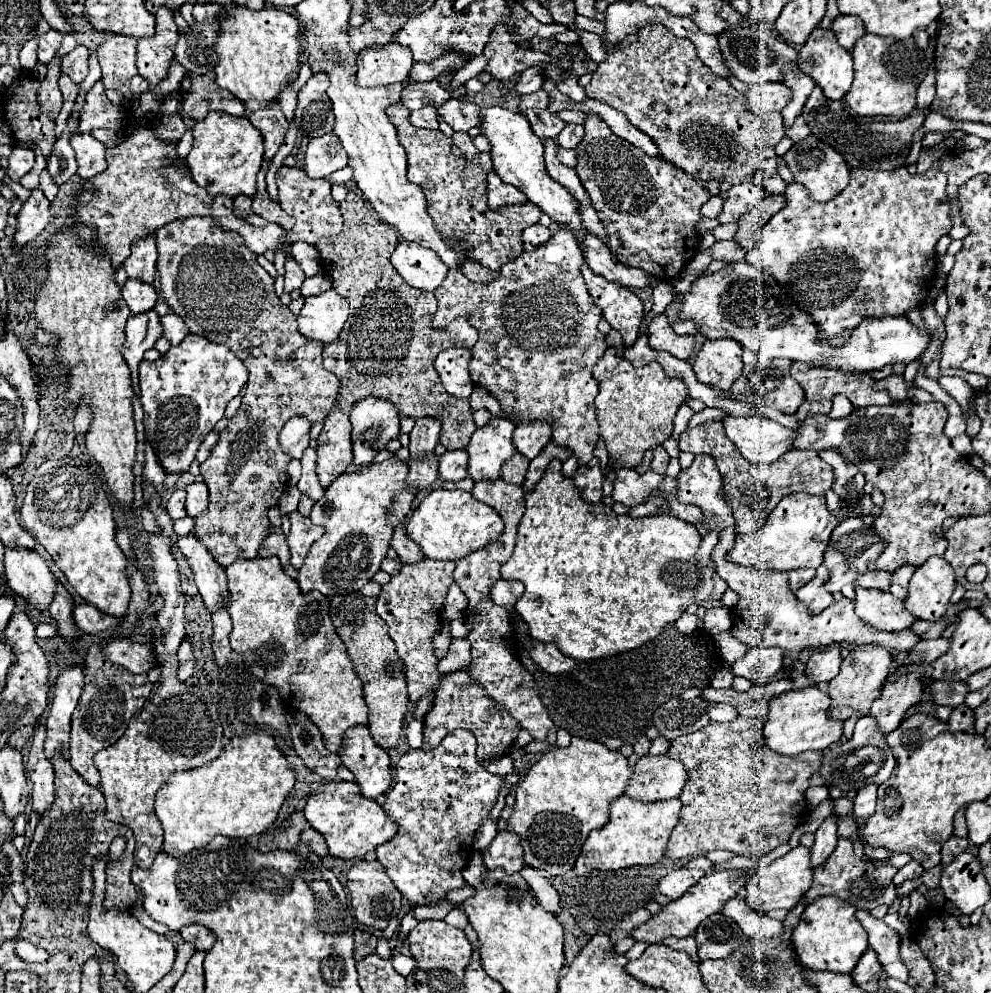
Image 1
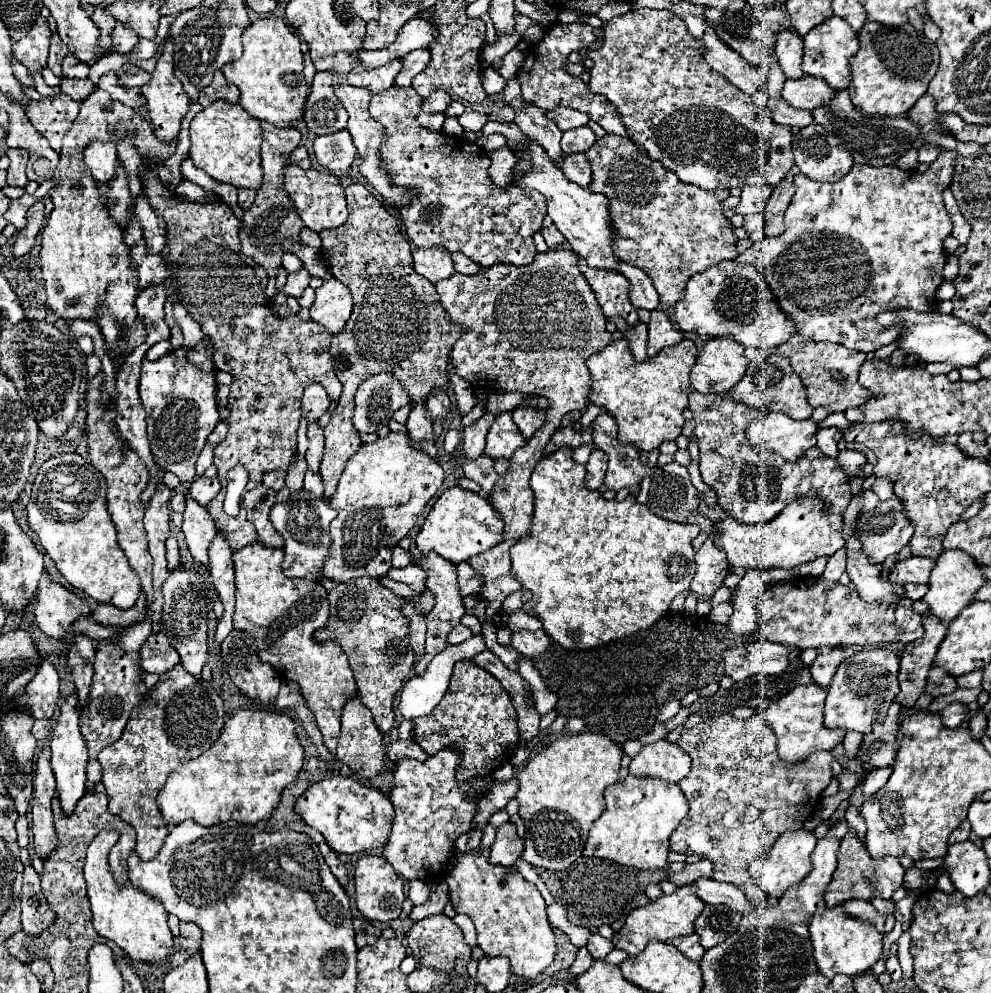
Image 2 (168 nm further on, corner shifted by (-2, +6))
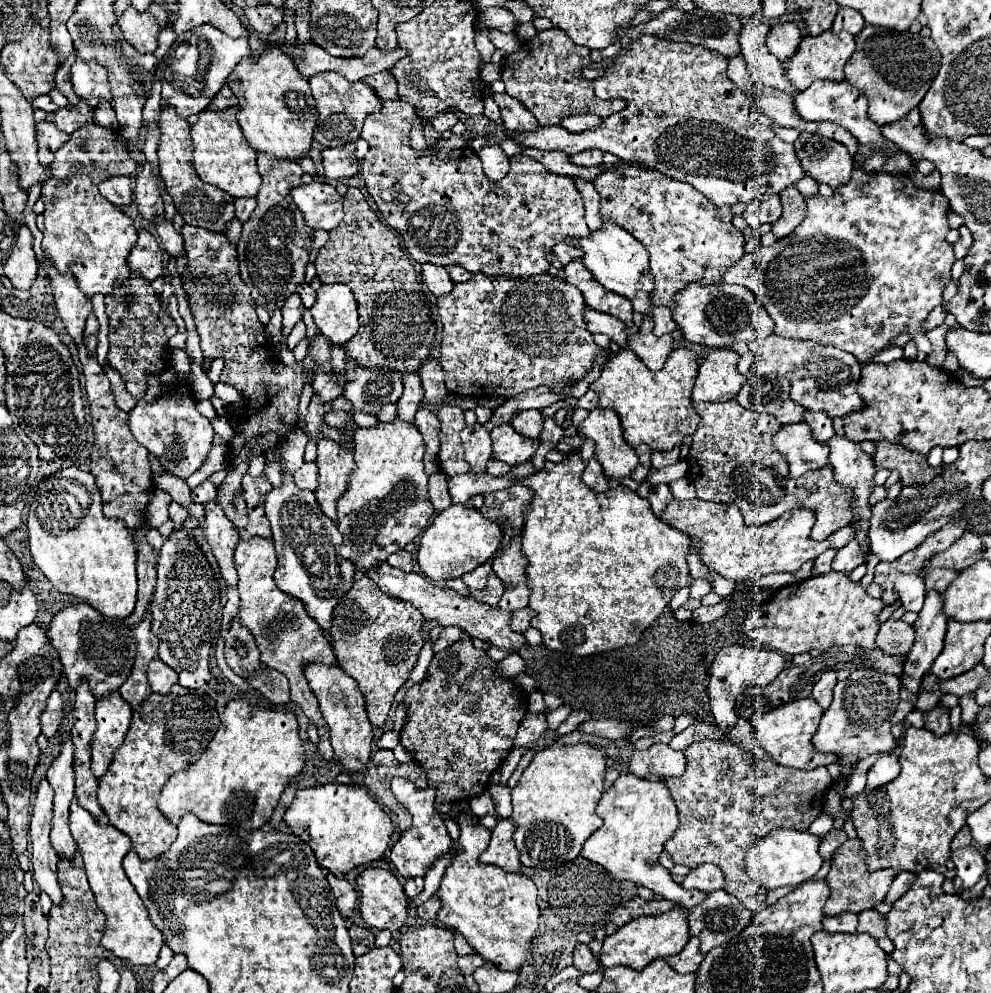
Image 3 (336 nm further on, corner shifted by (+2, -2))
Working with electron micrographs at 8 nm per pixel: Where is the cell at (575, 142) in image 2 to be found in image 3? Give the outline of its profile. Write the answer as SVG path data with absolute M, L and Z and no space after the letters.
M587 149L581 151L579 155L571 155L571 163L581 165L581 167L595 167L603 163L603 151L595 151L595 149Z

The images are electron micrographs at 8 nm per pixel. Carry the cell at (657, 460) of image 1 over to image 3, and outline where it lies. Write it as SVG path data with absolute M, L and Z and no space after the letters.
M675 447L671 451L655 451L655 453L651 453L653 469L661 469L661 467L673 465L677 461L679 461L679 447Z

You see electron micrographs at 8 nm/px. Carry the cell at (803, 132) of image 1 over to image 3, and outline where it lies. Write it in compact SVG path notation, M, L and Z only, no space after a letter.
M753 21L743 25L741 35L739 35L739 45L741 45L741 53L747 59L749 71L755 73L755 77L767 85L767 87L775 87L779 91L785 93L797 93L795 87L791 87L791 83L787 83L787 77L783 75L783 65L781 61L767 49L765 37L767 37L769 25Z

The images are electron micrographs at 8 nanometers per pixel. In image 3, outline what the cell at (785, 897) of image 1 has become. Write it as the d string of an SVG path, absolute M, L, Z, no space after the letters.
M773 829L769 835L753 841L747 849L747 873L751 879L761 883L767 889L779 889L779 887L793 887L809 881L819 869L821 869L821 855L819 855L821 839L817 835L811 835L809 831L797 831L797 829Z

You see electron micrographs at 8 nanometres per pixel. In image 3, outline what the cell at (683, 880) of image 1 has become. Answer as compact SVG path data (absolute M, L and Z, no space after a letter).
M701 865L701 867L689 871L689 875L683 881L683 887L711 893L711 891L725 887L725 875L715 865Z

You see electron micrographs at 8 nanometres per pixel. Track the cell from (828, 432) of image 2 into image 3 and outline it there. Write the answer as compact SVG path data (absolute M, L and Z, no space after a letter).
M805 411L805 421L807 425L813 429L813 435L817 441L827 443L827 439L831 439L831 435L835 435L831 419L825 411Z

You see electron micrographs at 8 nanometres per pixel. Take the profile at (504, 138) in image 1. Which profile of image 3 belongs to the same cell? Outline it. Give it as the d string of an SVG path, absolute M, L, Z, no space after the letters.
M605 221L603 231L595 231L587 239L567 239L567 243L583 247L583 265L587 265L587 269L605 289L627 297L633 305L633 311L639 311L643 315L651 313L651 295L655 283L649 271L649 253L639 241L633 239L633 235L623 231L619 225Z

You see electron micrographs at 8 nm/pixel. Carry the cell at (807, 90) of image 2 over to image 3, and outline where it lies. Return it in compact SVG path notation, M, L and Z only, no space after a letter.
M815 81L809 89L795 95L795 107L803 119L829 121L829 123L837 123L837 125L849 129L851 135L857 137L857 141L861 145L873 145L875 151L885 151L885 157L893 157L893 155L901 153L897 145L887 141L879 133L879 125L875 125L867 117L867 97L863 95L863 91L859 91L857 87L853 87L847 81Z

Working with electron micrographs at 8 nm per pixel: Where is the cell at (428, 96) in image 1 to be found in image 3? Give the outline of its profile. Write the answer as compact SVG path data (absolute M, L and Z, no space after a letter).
M443 111L443 113L439 113L439 115L431 121L431 125L433 125L435 131L443 133L443 131L447 131L447 129L453 129L453 125L455 125L457 121L459 121L459 117L457 117L455 113L451 113L451 111Z

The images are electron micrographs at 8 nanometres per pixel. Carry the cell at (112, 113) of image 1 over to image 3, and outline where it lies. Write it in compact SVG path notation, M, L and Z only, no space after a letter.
M89 123L77 129L69 143L61 147L51 163L53 179L43 185L41 199L45 203L45 231L43 249L55 263L59 273L73 273L79 289L91 297L95 293L109 295L119 283L131 275L127 267L127 251L137 241L137 229L133 219L119 207L111 205L101 193L99 183L117 175L131 175L137 171L137 163L131 159L123 139L111 129Z

